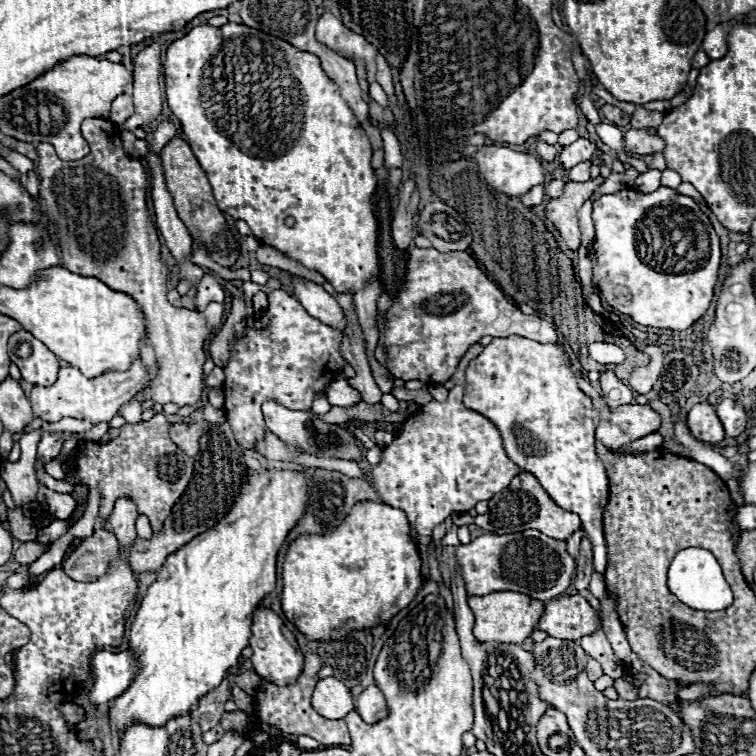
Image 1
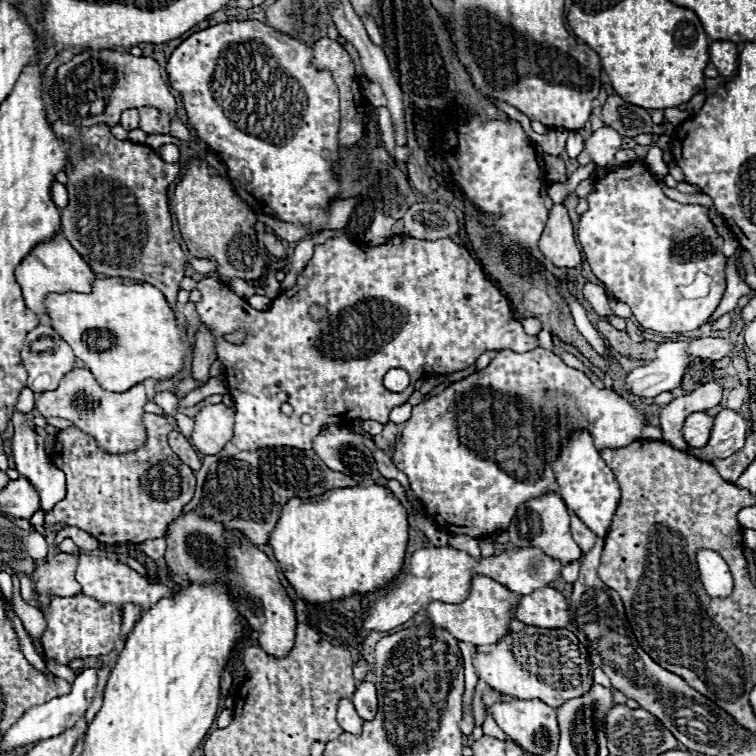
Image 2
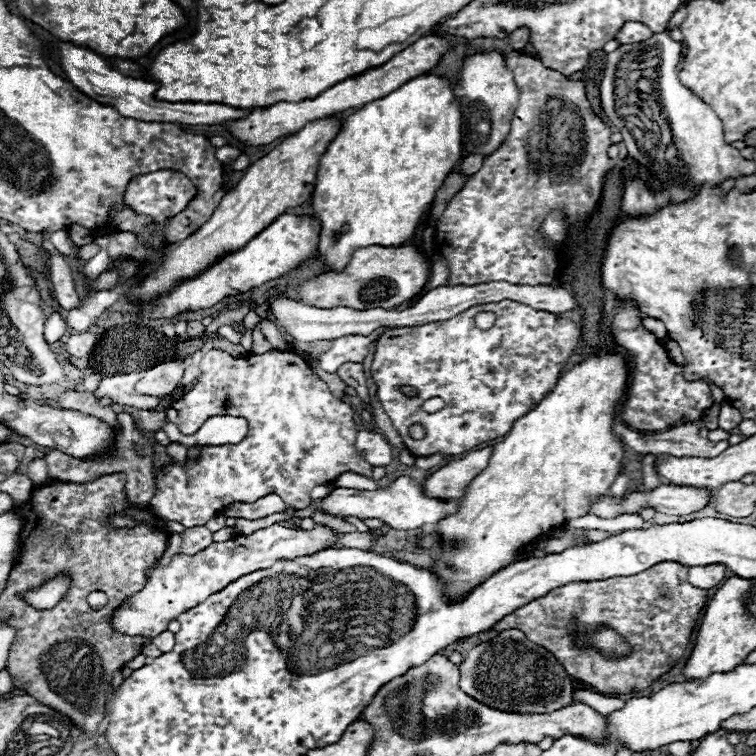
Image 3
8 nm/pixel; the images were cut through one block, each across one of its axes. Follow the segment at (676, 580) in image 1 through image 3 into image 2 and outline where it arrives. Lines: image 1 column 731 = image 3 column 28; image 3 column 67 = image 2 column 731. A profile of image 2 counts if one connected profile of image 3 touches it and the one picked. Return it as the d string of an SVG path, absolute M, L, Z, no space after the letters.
M698 550L696 564L700 582L710 598L728 598L734 588L732 574L724 558L714 550Z

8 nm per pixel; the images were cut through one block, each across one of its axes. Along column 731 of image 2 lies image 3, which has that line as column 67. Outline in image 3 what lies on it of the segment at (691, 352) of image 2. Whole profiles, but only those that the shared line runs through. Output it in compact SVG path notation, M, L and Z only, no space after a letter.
M84 332L84 334L72 334L68 340L66 340L66 352L70 356L76 356L76 358L82 358L82 356L90 356L92 354L92 348L96 344L98 336L90 334L90 332Z

